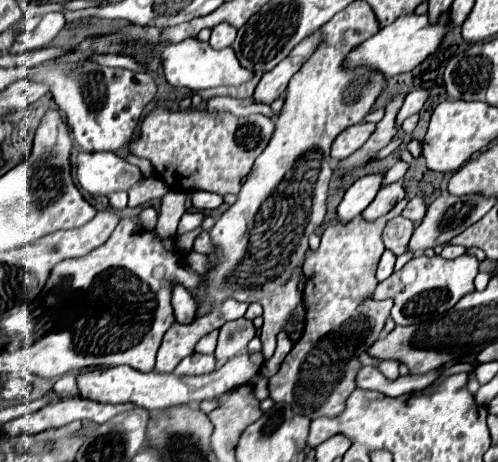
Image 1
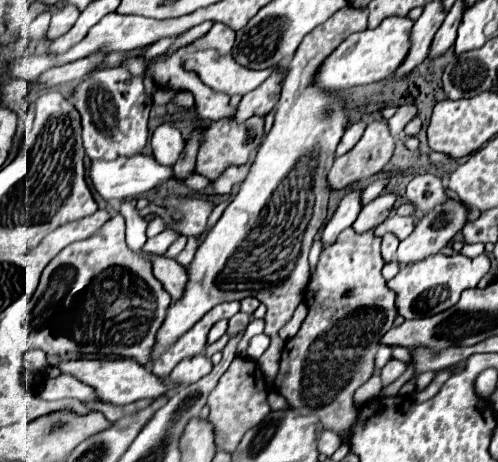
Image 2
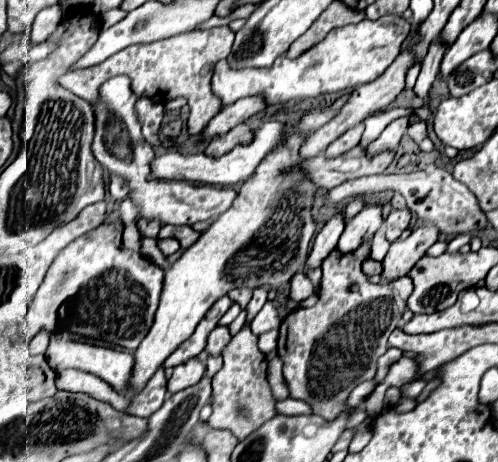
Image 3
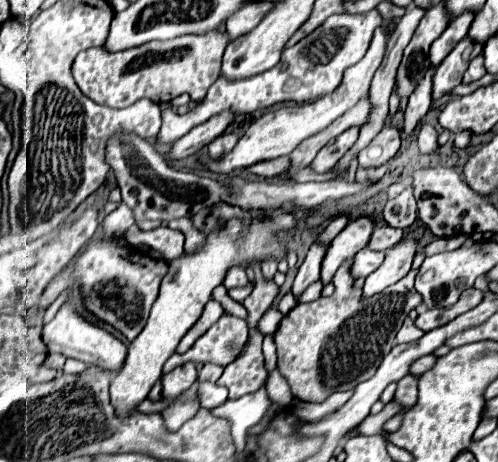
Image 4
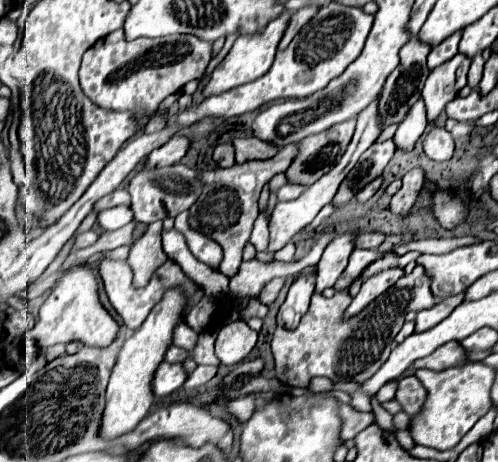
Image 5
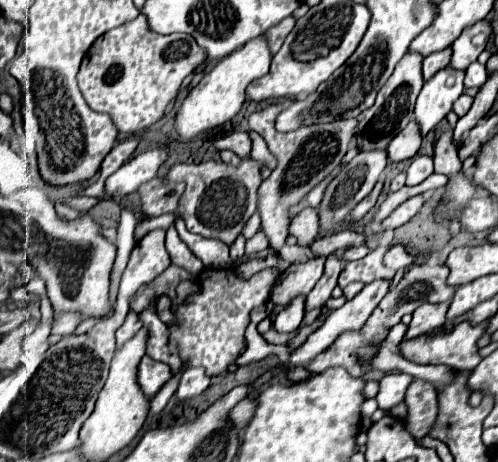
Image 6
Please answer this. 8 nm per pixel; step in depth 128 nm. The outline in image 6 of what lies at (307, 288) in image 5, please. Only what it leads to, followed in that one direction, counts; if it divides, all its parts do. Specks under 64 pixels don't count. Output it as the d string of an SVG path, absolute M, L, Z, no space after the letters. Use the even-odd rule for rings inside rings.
M296 296L294 300L290 300L288 308L282 310L276 320L274 320L274 328L276 332L296 332L300 328L300 322L304 318L304 298L302 296Z

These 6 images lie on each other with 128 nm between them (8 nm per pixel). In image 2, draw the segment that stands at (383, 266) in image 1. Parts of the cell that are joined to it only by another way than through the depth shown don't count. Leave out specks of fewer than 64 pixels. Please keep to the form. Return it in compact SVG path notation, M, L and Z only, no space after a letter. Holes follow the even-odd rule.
M388 232L388 234L384 234L384 238L382 238L382 258L386 260L386 262L390 262L392 258L394 258L394 252L396 252L396 248L398 248L398 238L392 234L392 232Z

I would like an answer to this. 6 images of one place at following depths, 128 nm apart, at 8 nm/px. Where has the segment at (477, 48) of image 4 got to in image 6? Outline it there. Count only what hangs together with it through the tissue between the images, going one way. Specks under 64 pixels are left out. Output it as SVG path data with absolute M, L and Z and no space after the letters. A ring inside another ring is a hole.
M444 68L424 84L414 106L414 120L420 126L422 136L426 136L452 110L454 102L464 92L462 80L464 72Z

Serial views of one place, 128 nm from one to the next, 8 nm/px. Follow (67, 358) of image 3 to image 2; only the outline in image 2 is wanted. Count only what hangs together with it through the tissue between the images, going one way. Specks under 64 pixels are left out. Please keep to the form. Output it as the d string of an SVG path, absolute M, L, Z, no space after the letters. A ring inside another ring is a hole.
M74 358L74 360L58 360L54 364L60 372L68 372L82 380L84 384L92 386L98 392L98 398L102 402L110 404L130 404L140 398L158 398L164 392L170 392L176 388L172 382L162 382L156 378L146 366L142 366L136 360L130 358L116 358L116 360L88 360L88 358Z

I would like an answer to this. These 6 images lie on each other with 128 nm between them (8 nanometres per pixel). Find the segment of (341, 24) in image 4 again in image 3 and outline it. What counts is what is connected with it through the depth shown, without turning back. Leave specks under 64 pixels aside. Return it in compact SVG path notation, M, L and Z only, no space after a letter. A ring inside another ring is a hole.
M382 16L378 20L364 18L358 24L346 24L344 28L334 28L328 36L302 52L298 58L290 60L288 56L280 56L272 70L266 68L246 68L234 70L220 60L214 68L212 76L212 92L222 100L222 106L228 106L240 98L262 96L264 102L282 104L288 100L304 100L316 98L320 94L342 92L348 88L356 88L358 84L366 84L376 80L384 68L392 64L392 60L400 54L400 46L410 32L410 22L402 16Z

